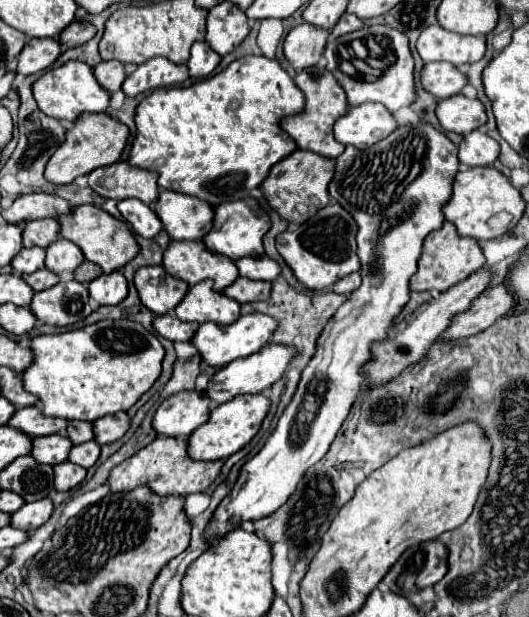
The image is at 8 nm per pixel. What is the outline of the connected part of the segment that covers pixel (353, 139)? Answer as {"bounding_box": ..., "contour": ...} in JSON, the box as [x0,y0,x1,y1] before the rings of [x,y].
{"bounding_box":[333,103,397,149],"contour":[[[363,103],[351,107],[349,113],[335,123],[333,133],[343,145],[367,149],[393,133],[393,129],[397,129],[397,121],[381,103]]]}

